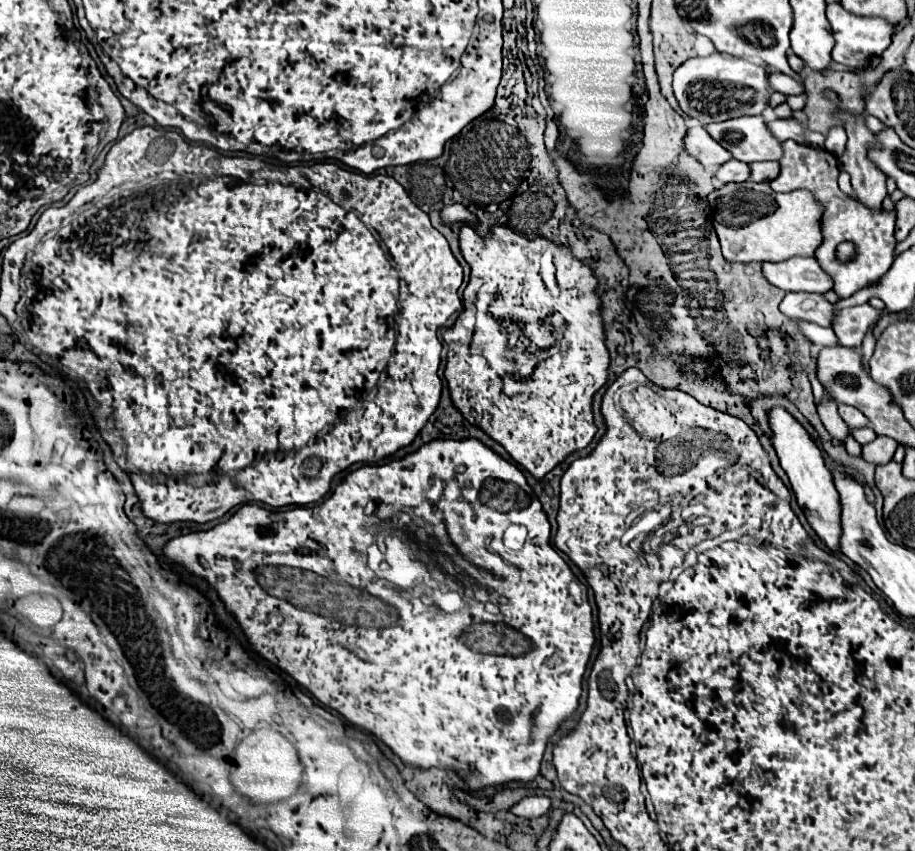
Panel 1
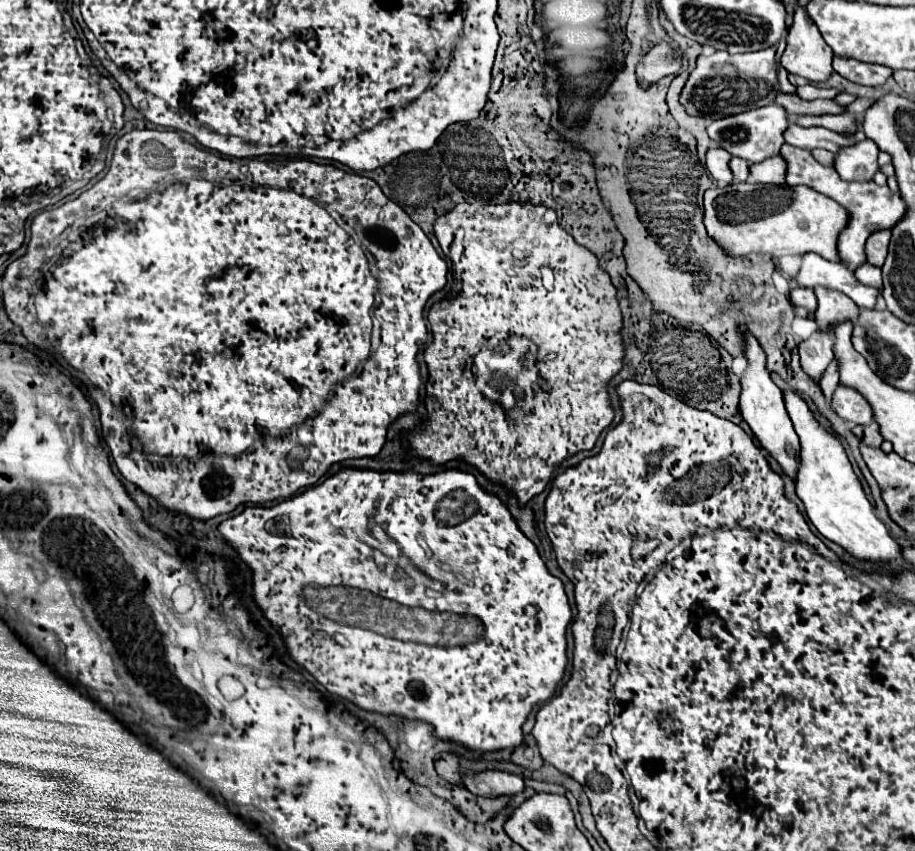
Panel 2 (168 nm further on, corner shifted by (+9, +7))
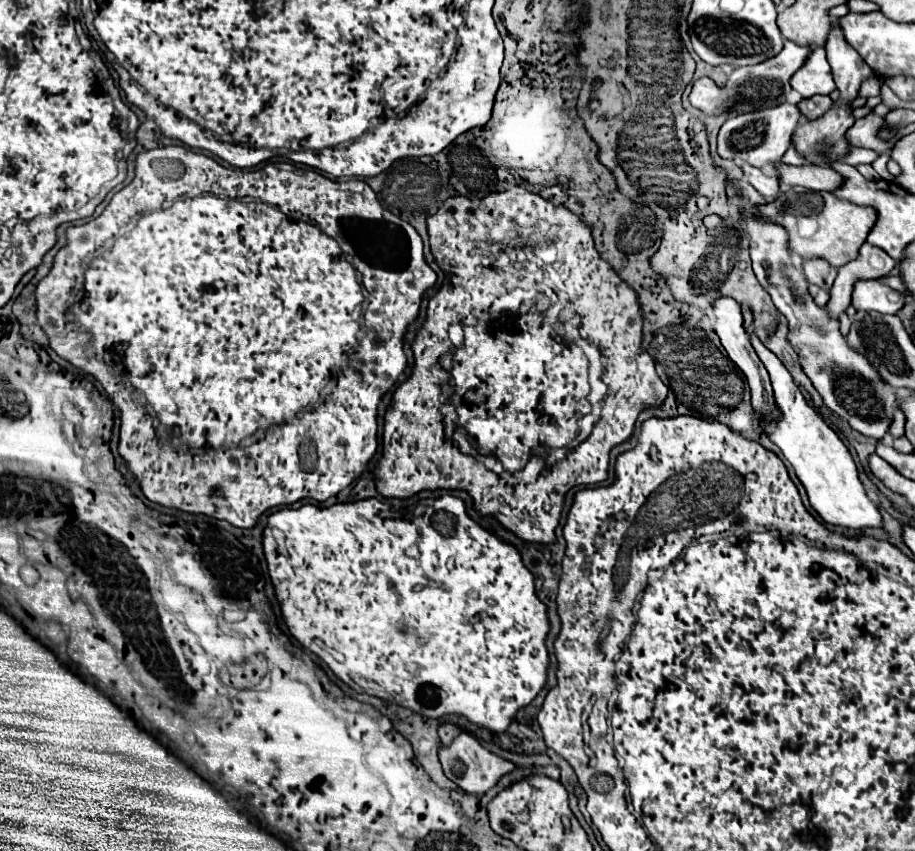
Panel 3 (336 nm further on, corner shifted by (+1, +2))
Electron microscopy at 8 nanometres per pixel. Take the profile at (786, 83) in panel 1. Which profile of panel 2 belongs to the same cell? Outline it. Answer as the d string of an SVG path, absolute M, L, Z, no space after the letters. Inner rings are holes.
M802 85L802 87L796 87L796 95L800 99L806 99L806 101L814 101L814 99L832 99L836 95L834 89L820 89L820 87L814 87L814 85Z

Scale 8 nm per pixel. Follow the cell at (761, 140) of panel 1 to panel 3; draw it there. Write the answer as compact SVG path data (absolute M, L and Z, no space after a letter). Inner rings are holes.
M780 104L774 108L764 108L748 114L740 114L732 120L726 120L718 134L718 154L722 158L740 158L752 166L776 166L784 152L790 148L790 134L800 120L800 110L794 104Z

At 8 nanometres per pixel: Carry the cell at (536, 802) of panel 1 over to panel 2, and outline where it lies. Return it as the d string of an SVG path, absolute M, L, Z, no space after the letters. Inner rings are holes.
M484 771L476 775L464 775L464 785L478 797L500 797L500 795L514 795L524 791L522 777L500 773L500 771Z

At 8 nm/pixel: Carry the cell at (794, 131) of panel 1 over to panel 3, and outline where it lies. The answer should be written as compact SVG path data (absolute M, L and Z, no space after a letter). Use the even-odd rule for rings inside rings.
M850 148L848 156L844 158L844 162L858 166L858 164L872 164L878 158L878 152L874 150L866 150L866 148Z

